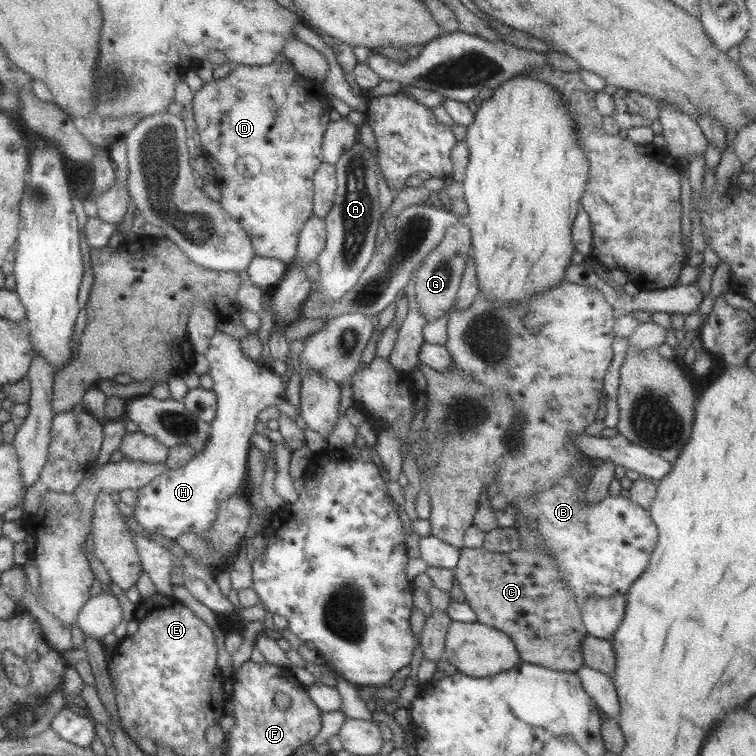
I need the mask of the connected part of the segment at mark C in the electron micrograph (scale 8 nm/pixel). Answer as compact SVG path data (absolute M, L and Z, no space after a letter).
M482 546L477 548L463 548L459 555L456 567L454 570L454 580L459 585L461 592L465 598L465 603L473 610L476 622L483 624L485 626L491 626L492 628L501 630L504 634L509 636L509 639L516 646L517 653L519 654L521 662L527 662L529 664L535 664L537 666L543 666L544 668L557 671L566 671L571 673L576 673L576 671L585 664L582 660L582 652L580 650L580 642L583 639L583 636L587 636L585 628L582 626L580 618L579 604L580 601L575 599L575 596L569 592L569 588L563 586L563 580L561 580L561 570L557 568L553 556L543 550L543 548L517 548L513 551L505 552L499 554L497 552L489 552L485 550Z

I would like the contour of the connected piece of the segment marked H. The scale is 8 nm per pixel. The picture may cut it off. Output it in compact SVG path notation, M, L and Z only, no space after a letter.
M215 331L209 337L209 347L204 356L209 366L208 375L212 378L211 390L216 396L216 414L209 423L211 430L203 450L194 454L181 468L165 469L163 473L136 490L137 504L133 506L133 518L145 532L168 539L175 539L181 534L196 534L201 537L203 532L211 528L217 516L219 502L229 498L239 489L241 476L246 474L246 460L251 445L249 436L254 432L255 420L261 410L277 408L280 415L293 420L297 417L295 408L283 396L287 382L283 382L281 376L272 372L269 367L265 367L260 359L253 360L246 356L237 338L225 332Z

